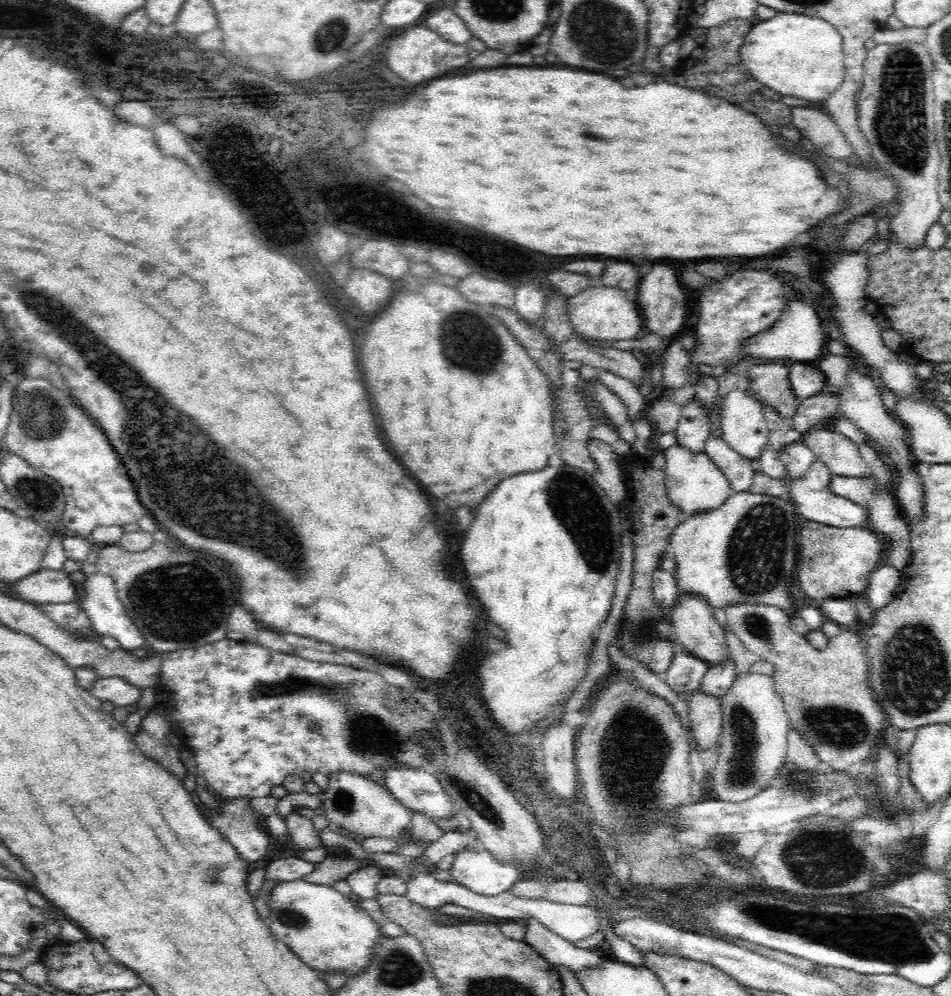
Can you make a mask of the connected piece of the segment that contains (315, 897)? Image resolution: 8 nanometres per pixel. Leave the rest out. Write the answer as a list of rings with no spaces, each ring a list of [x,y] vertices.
[[[302,880],[284,882],[274,887],[269,894],[267,900],[270,911],[268,926],[280,942],[284,942],[296,956],[300,956],[302,962],[306,962],[320,974],[347,970],[350,972],[348,976],[357,975],[370,964],[374,950],[386,939],[381,932],[381,926],[359,905],[360,903],[351,895],[346,896],[330,886],[310,884]]]

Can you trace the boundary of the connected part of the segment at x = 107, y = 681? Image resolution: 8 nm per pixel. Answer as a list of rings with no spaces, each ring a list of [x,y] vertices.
[[[119,676],[97,678],[89,693],[92,697],[98,698],[100,702],[111,702],[116,707],[135,705],[138,700],[142,700],[141,688],[130,684]]]

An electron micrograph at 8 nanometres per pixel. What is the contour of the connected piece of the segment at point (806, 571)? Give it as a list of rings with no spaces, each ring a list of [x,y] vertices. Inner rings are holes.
[[[799,518],[797,531],[797,570],[799,588],[814,603],[825,598],[841,596],[851,598],[866,593],[872,572],[878,566],[882,547],[878,533],[869,525],[836,528],[816,521]]]

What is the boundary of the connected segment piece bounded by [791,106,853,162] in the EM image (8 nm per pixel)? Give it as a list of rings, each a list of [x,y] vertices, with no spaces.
[[[794,106],[791,113],[793,126],[818,150],[836,160],[848,162],[852,145],[829,114],[822,109],[804,106]]]

